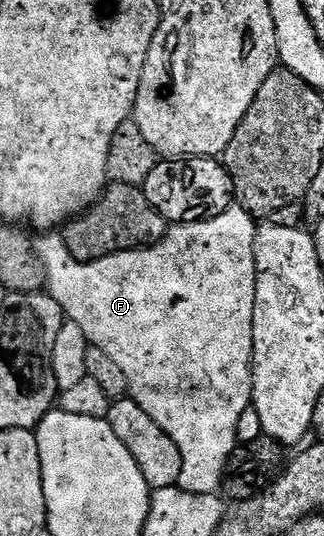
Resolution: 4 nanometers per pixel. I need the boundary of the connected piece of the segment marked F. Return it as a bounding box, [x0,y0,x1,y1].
[35,207,258,494]

